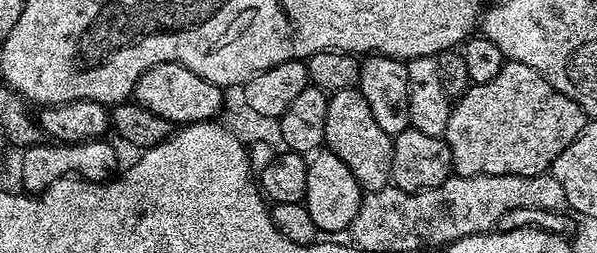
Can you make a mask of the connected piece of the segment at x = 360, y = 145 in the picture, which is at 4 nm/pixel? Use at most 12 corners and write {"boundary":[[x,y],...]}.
{"boundary":[[359,88],[329,97],[324,146],[361,191],[391,183],[393,135]]}

